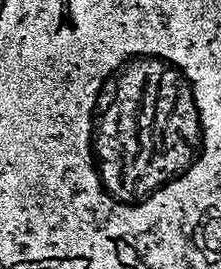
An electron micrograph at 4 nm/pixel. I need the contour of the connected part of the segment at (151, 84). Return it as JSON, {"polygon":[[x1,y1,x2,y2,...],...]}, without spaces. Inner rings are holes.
{"polygon":[[129,52,117,68,109,68,105,76,101,76,101,84,97,87,97,96,93,96,93,108,89,108,89,168,93,168,93,176,97,176,97,185,100,186,102,194,109,196,113,204,121,208,141,208,141,204,149,204,157,192,165,192,169,184,177,184,201,164,205,152,205,120,201,120,201,104,197,104,197,88,193,80,189,80,189,72,177,64,177,60,169,60,169,56,161,56,158,52]]}

